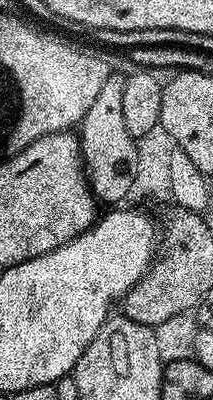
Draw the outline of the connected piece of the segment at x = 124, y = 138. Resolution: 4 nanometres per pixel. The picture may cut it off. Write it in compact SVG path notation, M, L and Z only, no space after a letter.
M111 74L100 89L99 96L92 102L92 106L88 106L88 114L84 114L80 125L86 177L95 199L103 205L110 204L106 206L121 205L125 201L122 199L136 188L138 144L136 137L128 134L128 126L124 122L125 85L125 75Z

